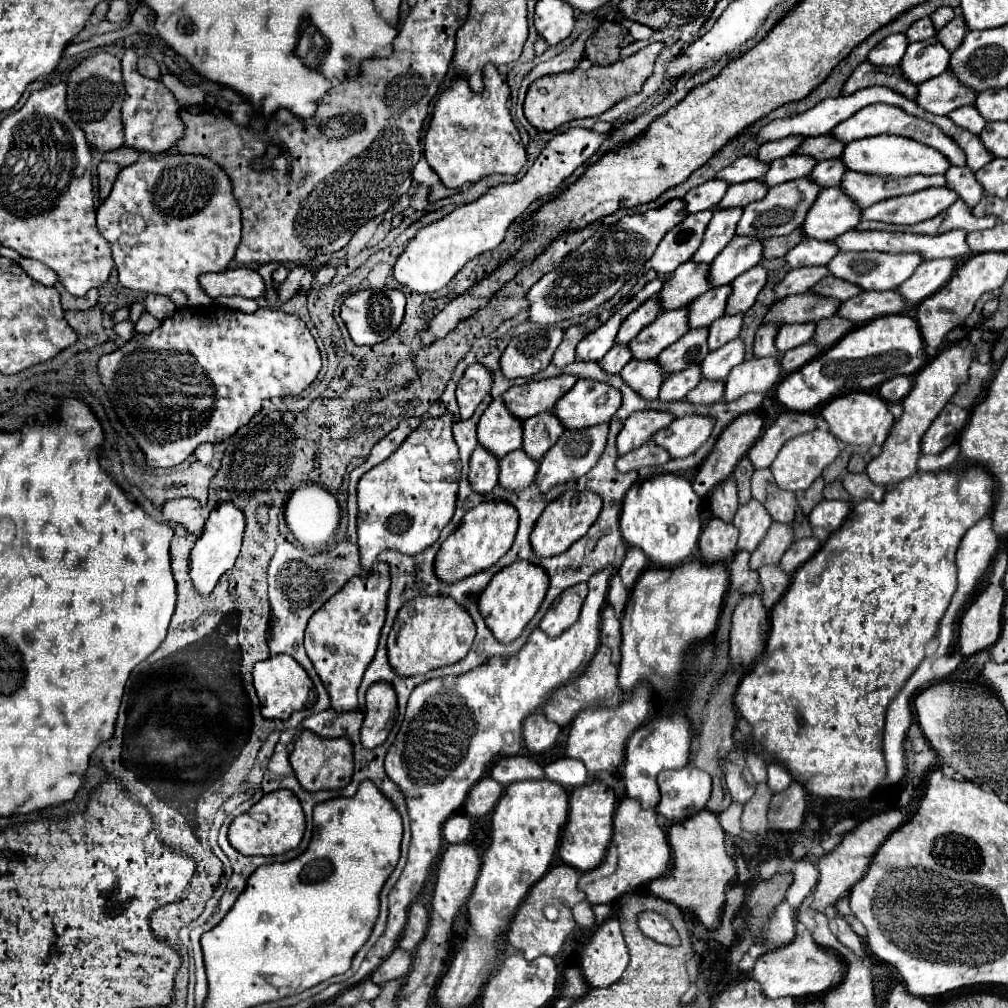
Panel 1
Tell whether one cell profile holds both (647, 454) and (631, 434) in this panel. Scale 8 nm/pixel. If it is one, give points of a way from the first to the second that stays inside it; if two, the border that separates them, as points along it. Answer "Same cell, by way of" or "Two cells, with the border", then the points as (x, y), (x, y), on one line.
Two cells, with the border (619, 456), (624, 456), (626, 455), (626, 453), (631, 453), (634, 449), (639, 449), (642, 445), (651, 442)

